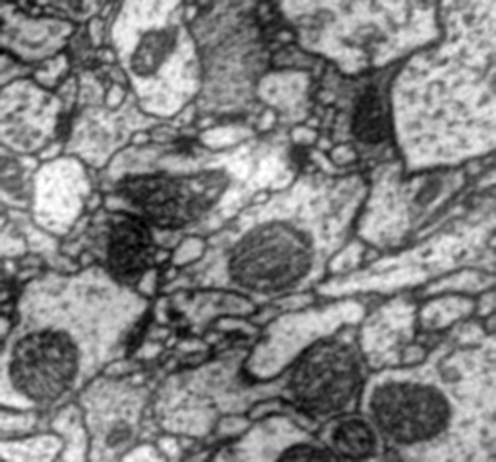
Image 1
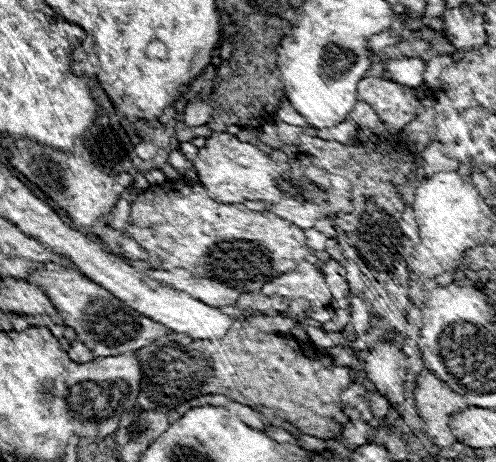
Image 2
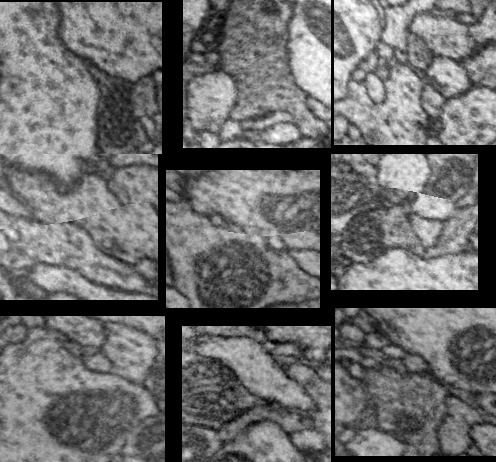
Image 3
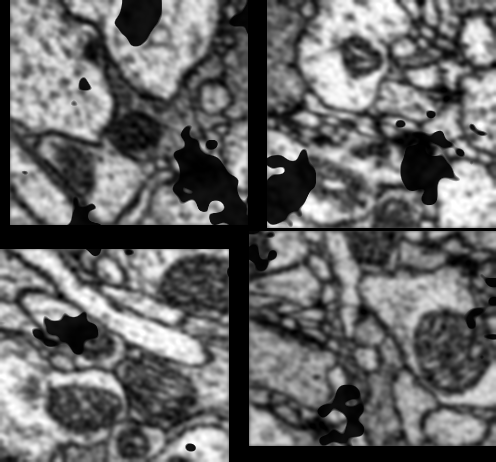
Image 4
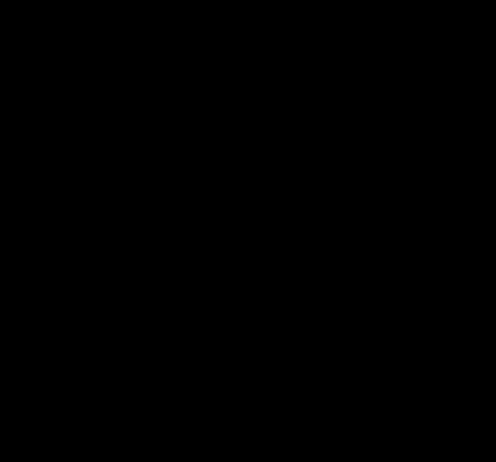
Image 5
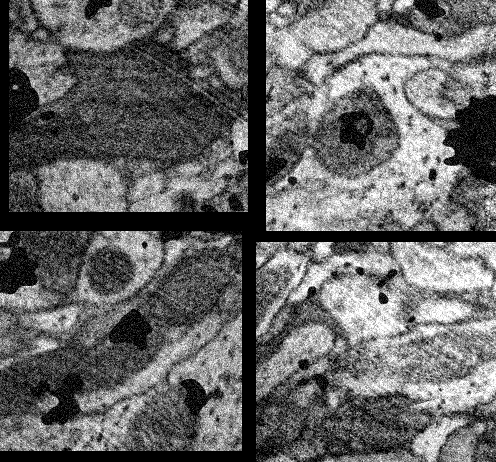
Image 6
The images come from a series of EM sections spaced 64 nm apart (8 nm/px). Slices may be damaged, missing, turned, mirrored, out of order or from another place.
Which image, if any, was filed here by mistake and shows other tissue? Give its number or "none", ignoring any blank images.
6

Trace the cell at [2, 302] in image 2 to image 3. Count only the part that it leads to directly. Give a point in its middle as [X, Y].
[86, 331]

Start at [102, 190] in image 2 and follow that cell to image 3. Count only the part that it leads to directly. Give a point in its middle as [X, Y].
[127, 223]

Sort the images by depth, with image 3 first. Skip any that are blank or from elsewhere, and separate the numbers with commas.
3, 1, 4, 2

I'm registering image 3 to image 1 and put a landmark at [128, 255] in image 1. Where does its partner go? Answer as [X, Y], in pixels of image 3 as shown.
[363, 239]

